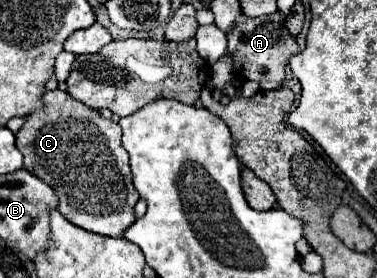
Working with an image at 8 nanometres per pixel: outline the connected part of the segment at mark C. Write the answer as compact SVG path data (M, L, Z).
M61 89L47 91L43 101L45 107L31 113L17 133L25 169L53 187L59 199L57 209L67 221L91 233L123 237L123 231L135 221L133 205L139 195L131 181L129 155L121 145L119 123L103 119Z

